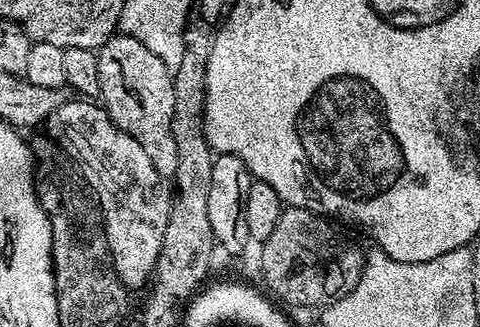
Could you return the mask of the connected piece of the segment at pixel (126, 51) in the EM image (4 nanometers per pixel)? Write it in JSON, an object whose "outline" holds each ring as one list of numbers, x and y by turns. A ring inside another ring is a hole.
{"outline":[[122,33,111,36,97,51,97,73,99,74,99,95,101,106,107,116,133,141,145,149,153,169,164,177,174,176,177,169,177,141,173,141,173,81,172,71,165,61,145,49,141,41]]}

